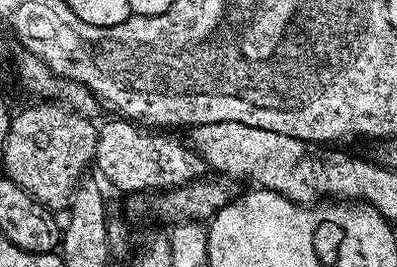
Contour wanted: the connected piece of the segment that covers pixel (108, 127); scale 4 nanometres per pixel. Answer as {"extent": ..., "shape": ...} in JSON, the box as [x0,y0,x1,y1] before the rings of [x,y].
{"extent":[94,117,209,193],"shape":[[[122,117],[111,118],[115,119],[98,128],[94,166],[99,167],[98,174],[104,180],[107,178],[122,193],[166,191],[169,187],[180,187],[208,174],[209,168],[195,148],[184,140],[183,144],[181,140],[174,139],[171,136],[174,134],[160,133]]]}

